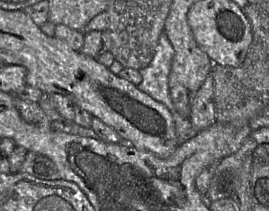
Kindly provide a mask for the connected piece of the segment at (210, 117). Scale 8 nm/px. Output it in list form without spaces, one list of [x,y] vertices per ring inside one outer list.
[[[211,73],[206,77],[195,95],[189,119],[199,132],[216,122],[214,79]]]

